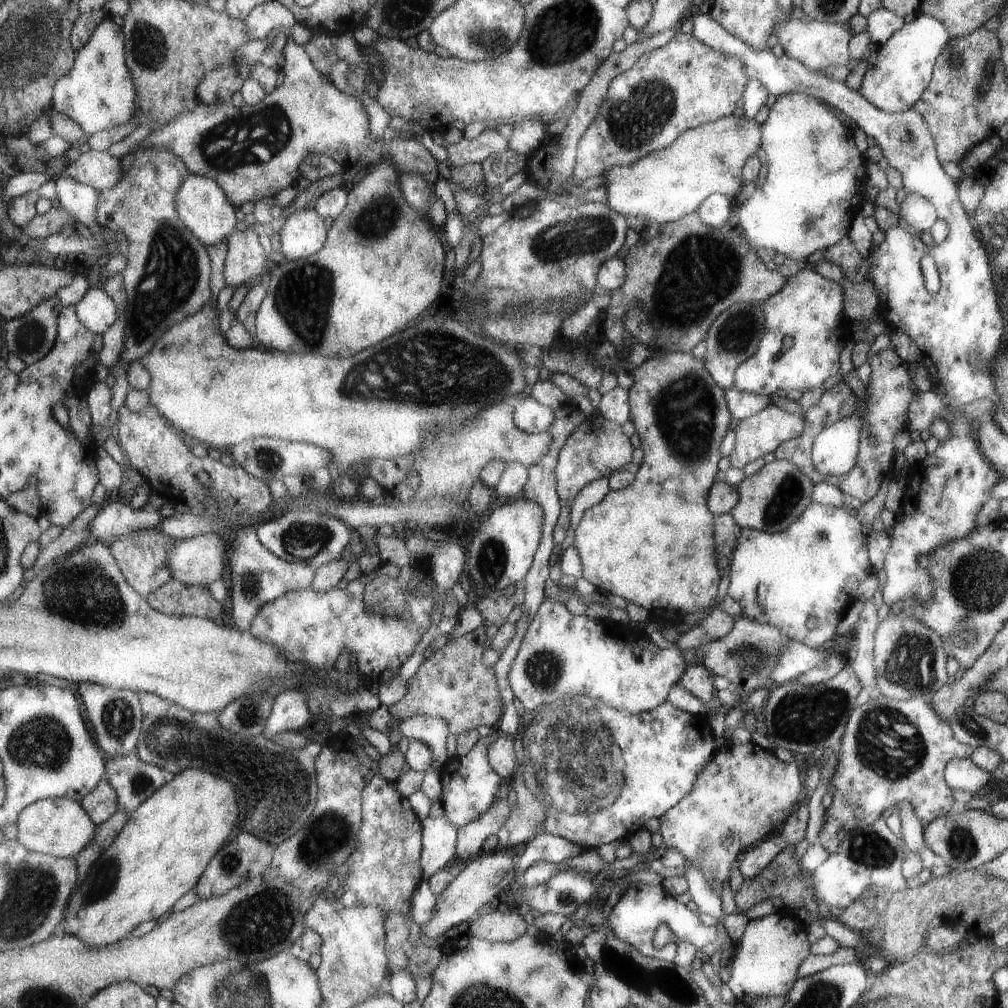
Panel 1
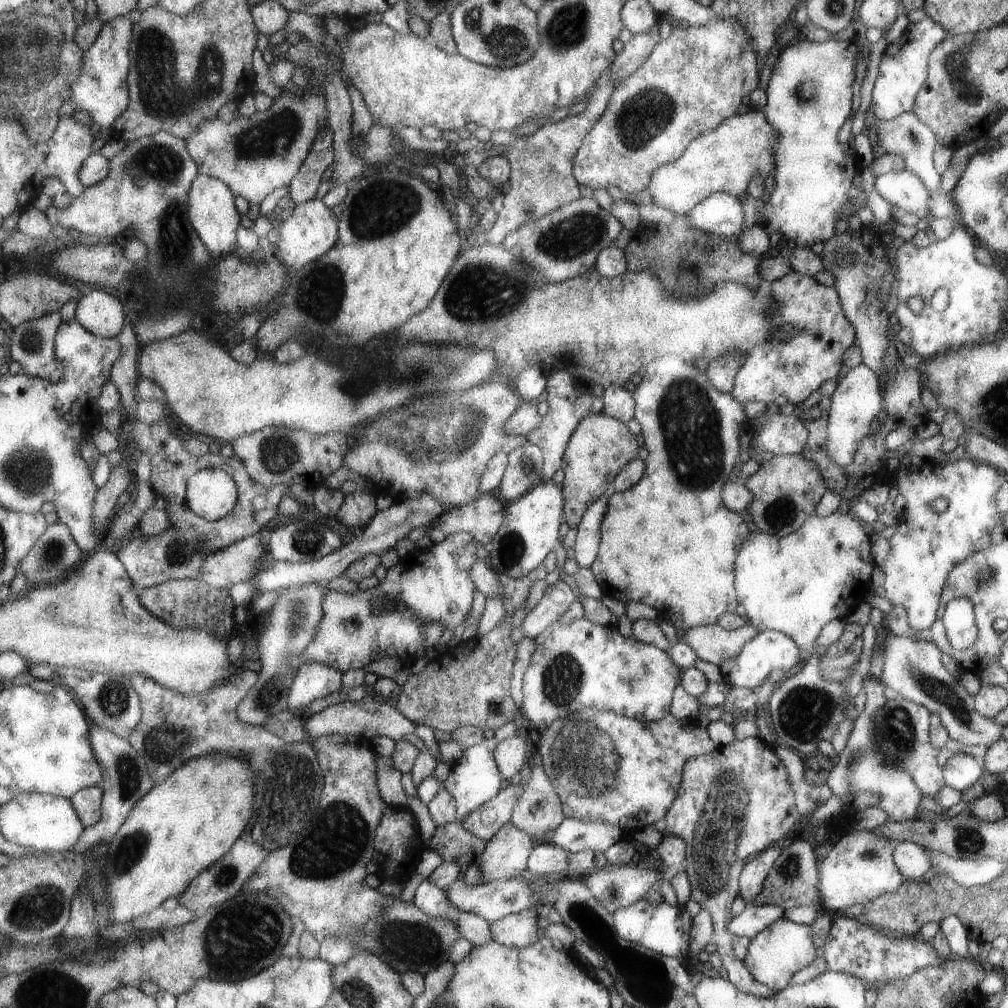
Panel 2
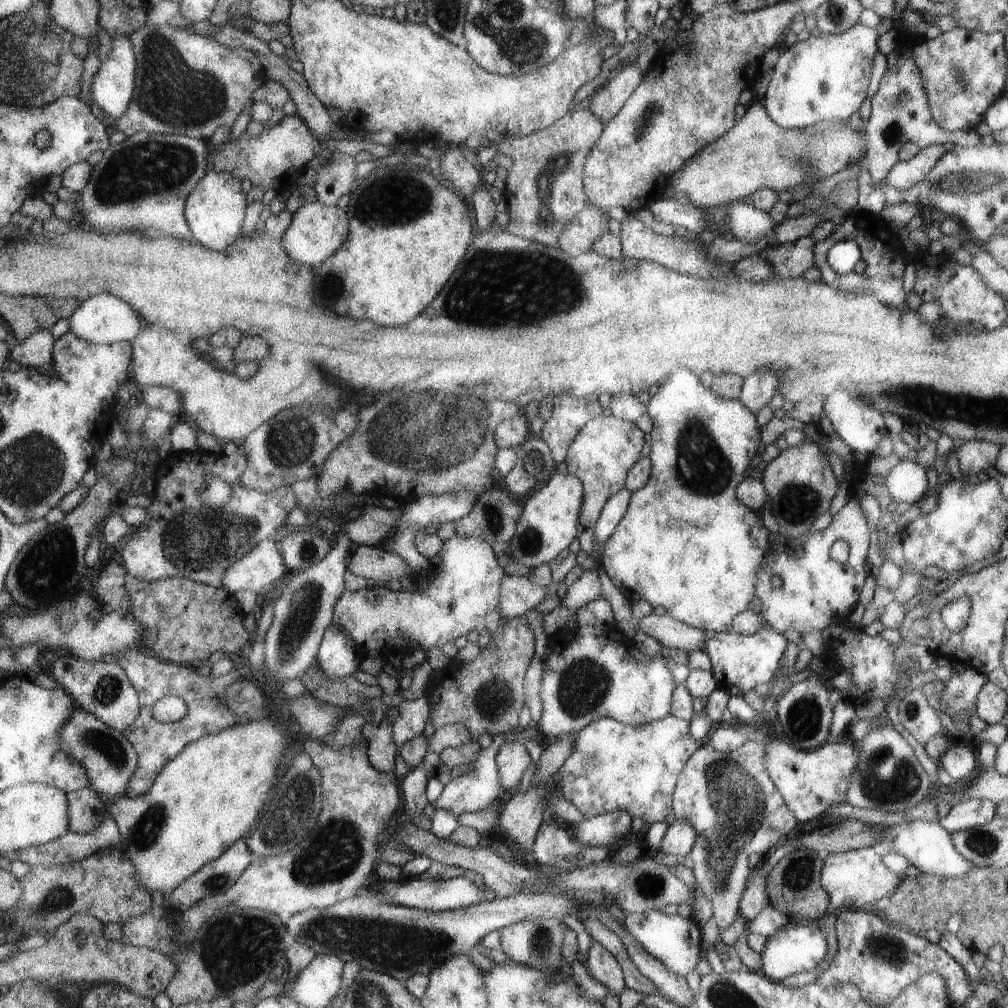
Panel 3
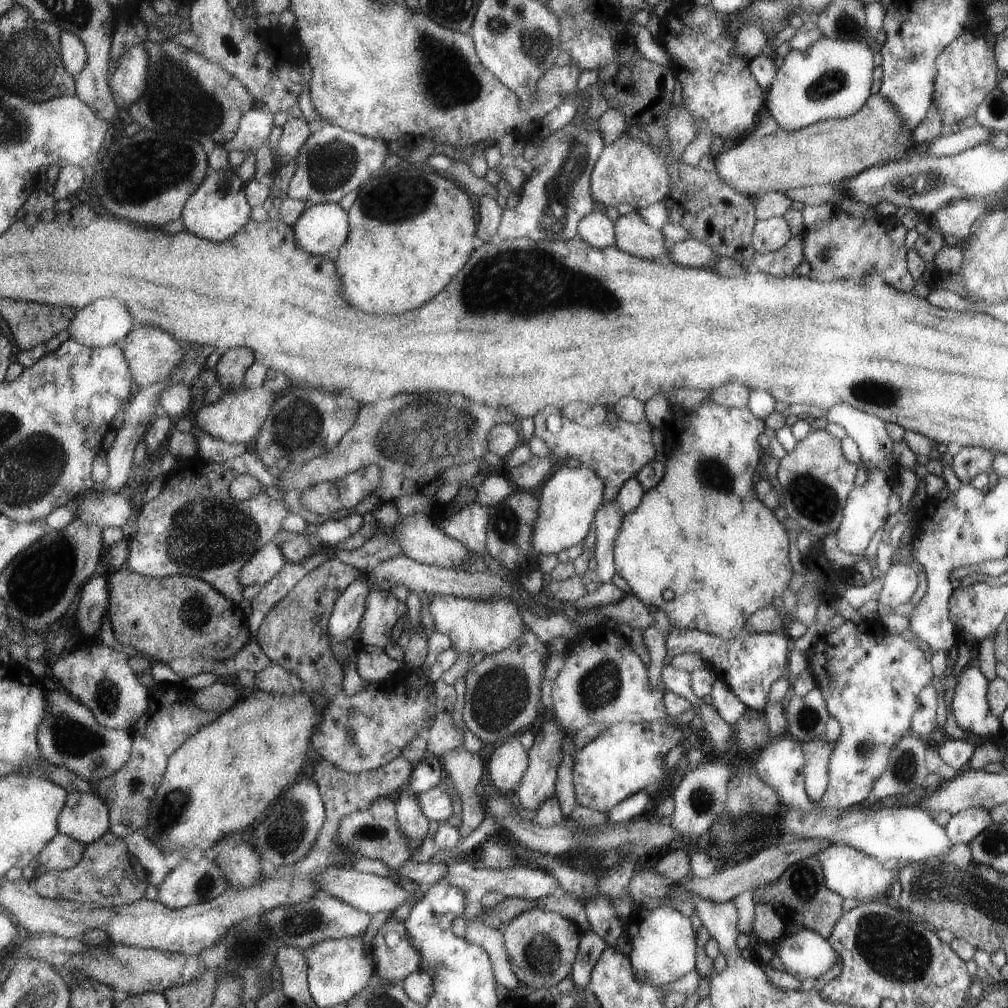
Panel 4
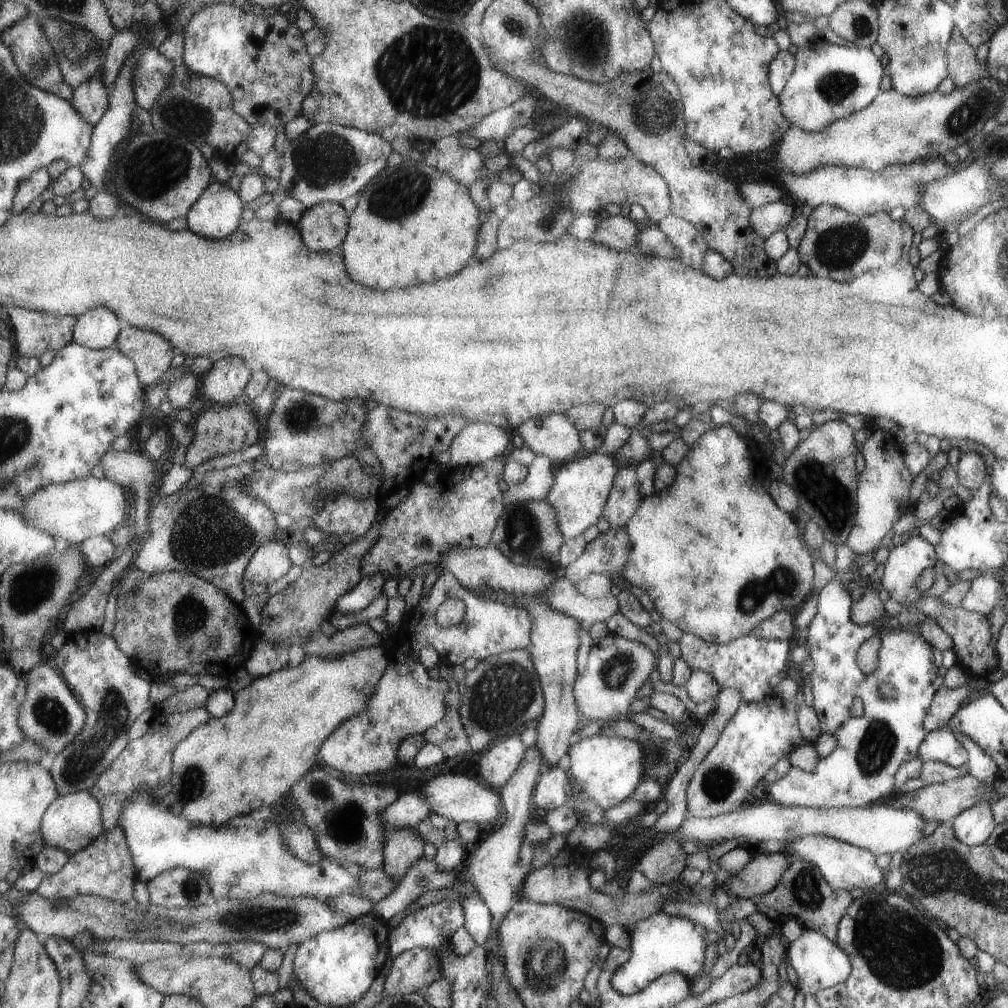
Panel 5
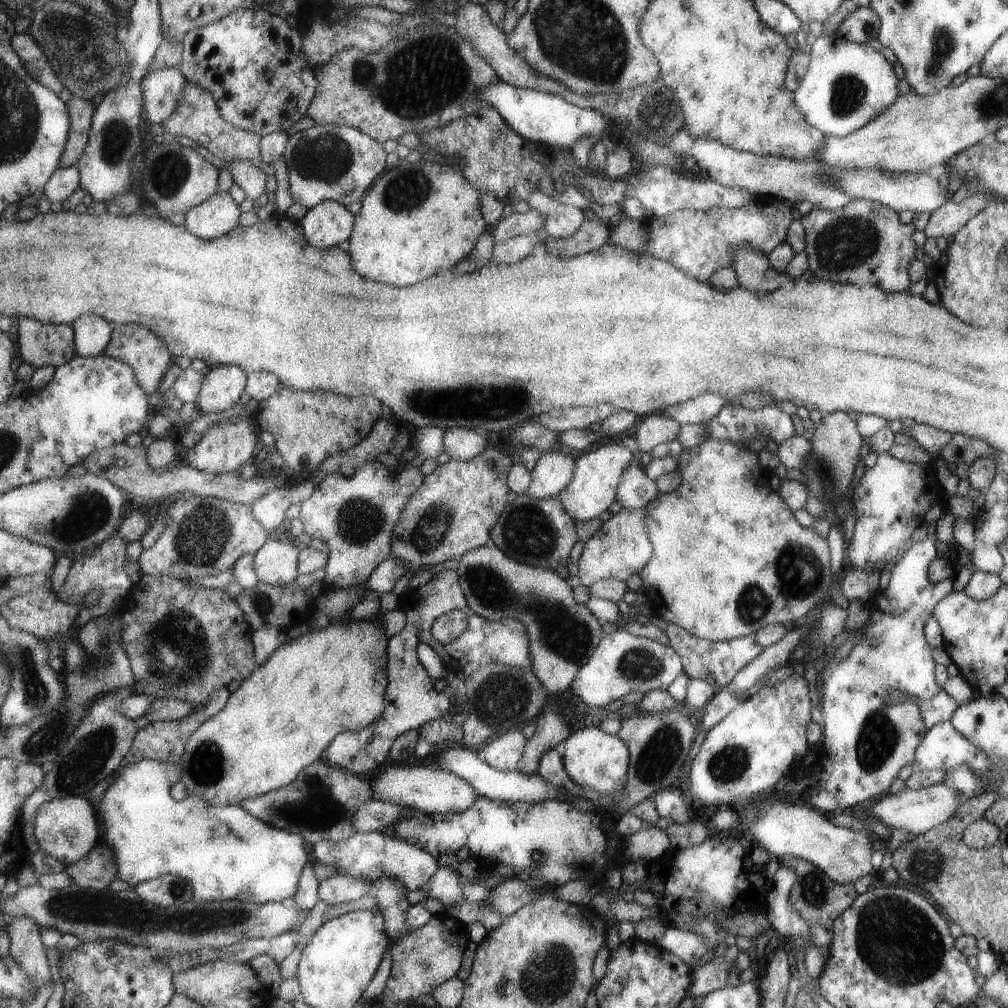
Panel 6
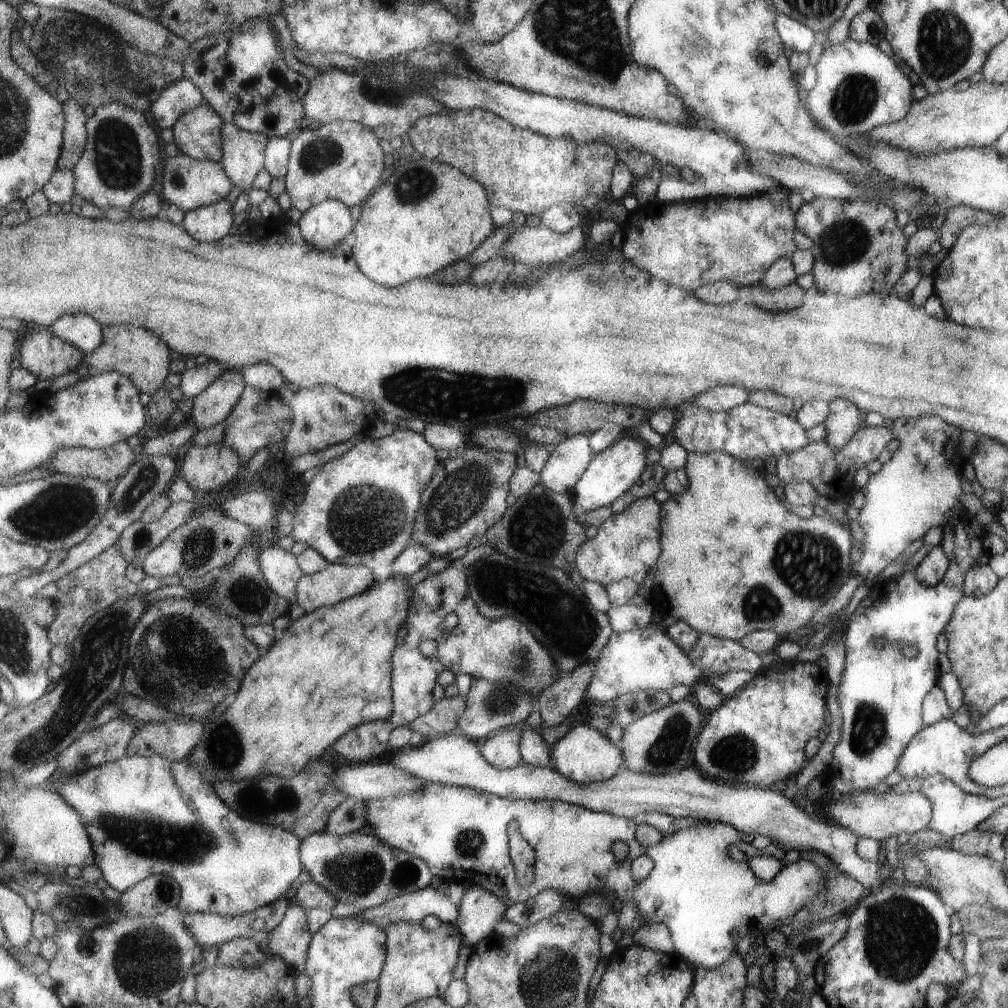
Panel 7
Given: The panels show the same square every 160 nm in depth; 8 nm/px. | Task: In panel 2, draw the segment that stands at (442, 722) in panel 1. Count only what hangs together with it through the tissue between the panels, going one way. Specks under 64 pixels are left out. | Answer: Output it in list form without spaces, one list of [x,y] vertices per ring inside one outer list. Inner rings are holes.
[[[367,694],[363,699],[356,702],[343,701],[325,707],[318,713],[305,716],[306,732],[311,740],[332,734],[348,734],[352,737],[362,735],[373,738],[373,736],[387,736],[394,741],[400,741],[405,734],[415,734],[418,723],[403,716],[394,702],[386,700],[381,702],[373,695]]]

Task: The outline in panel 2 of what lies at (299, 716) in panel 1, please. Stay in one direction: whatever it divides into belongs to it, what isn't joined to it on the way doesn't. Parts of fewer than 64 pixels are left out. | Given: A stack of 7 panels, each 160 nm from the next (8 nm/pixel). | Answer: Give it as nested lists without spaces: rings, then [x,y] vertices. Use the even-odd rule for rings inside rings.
[[[317,661],[305,662],[290,688],[287,709],[303,717],[307,716],[302,708],[317,698],[333,694],[336,690],[339,691],[342,688],[343,676],[345,676],[344,672],[335,665]]]

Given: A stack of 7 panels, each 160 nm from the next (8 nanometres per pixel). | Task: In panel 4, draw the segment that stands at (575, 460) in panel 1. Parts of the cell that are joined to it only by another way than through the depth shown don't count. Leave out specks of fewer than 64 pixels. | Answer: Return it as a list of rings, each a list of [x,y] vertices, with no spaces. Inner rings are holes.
[[[545,407],[545,412],[537,411],[534,421],[534,434],[545,441],[553,455],[566,460],[576,458],[581,465],[596,470],[605,480],[605,503],[615,501],[623,485],[635,477],[646,464],[661,458],[651,440],[654,426],[647,419],[638,423],[618,419],[610,424],[607,422],[601,426],[586,428],[569,420],[562,414],[562,410],[557,408],[547,410]]]

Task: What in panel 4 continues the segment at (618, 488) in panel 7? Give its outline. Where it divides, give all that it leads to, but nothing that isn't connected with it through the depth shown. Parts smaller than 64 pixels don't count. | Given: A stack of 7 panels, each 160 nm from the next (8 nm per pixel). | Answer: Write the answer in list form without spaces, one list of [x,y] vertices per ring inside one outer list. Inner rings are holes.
[[[563,465],[549,476],[536,492],[540,507],[533,535],[534,554],[556,555],[585,540],[593,522],[596,522],[597,513],[605,503],[605,487],[605,480],[597,471],[585,465],[574,468]]]

